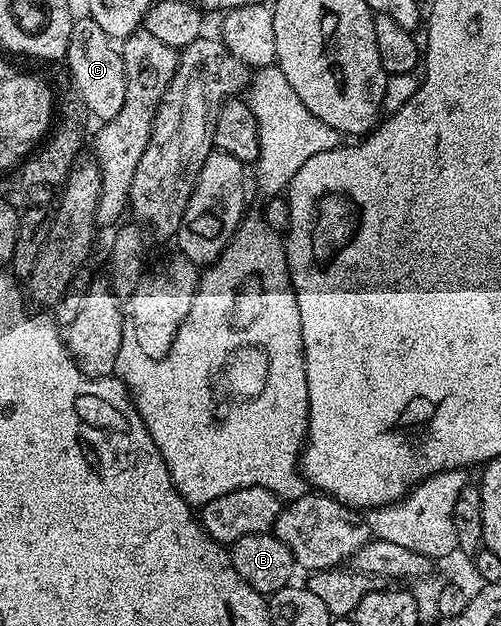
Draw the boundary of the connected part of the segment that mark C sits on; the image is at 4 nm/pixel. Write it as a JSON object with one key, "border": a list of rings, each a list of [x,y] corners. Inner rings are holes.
{"border":[[[90,16],[82,17],[76,17],[72,21],[65,65],[71,73],[71,82],[75,85],[80,100],[87,105],[88,112],[99,118],[100,123],[104,123],[113,120],[113,116],[121,112],[121,104],[125,104],[123,55],[106,30],[101,28],[101,24],[97,24],[97,20]]]}

